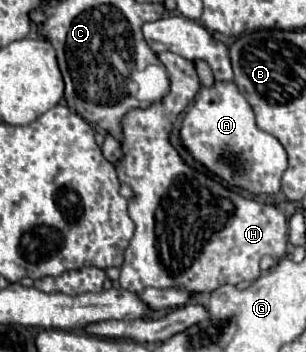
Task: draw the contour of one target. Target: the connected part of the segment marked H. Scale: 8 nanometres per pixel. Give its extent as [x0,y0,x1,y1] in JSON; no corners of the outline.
[115,51,287,293]

